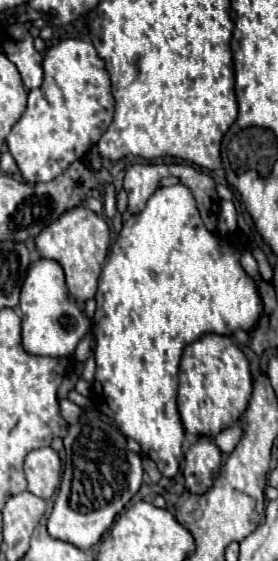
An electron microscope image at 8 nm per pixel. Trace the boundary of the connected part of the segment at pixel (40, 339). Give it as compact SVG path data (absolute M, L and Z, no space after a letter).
M37 260L27 270L27 282L21 290L19 302L23 318L23 348L33 356L51 356L51 358L69 358L75 354L77 344L91 330L91 320L77 306L77 300L69 294L65 286L63 268L51 260Z

